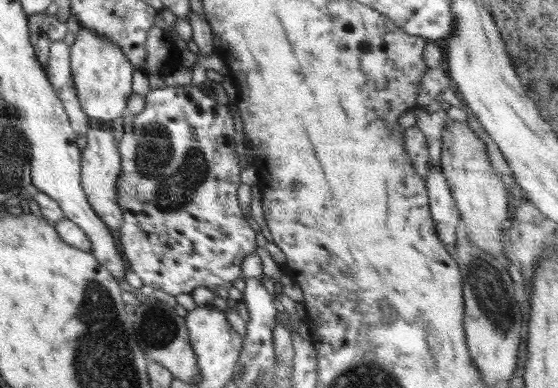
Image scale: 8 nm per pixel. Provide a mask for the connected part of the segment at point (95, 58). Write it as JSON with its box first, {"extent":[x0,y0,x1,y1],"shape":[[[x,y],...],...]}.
{"extent":[70,26,136,124],"shape":[[[81,26],[77,32],[75,42],[70,46],[70,65],[77,99],[82,110],[91,119],[99,119],[101,122],[110,124],[113,119],[122,117],[127,113],[127,99],[129,99],[129,95],[132,93],[132,78],[136,70],[124,56],[124,53],[118,45],[115,45],[104,35],[99,35]]]}

